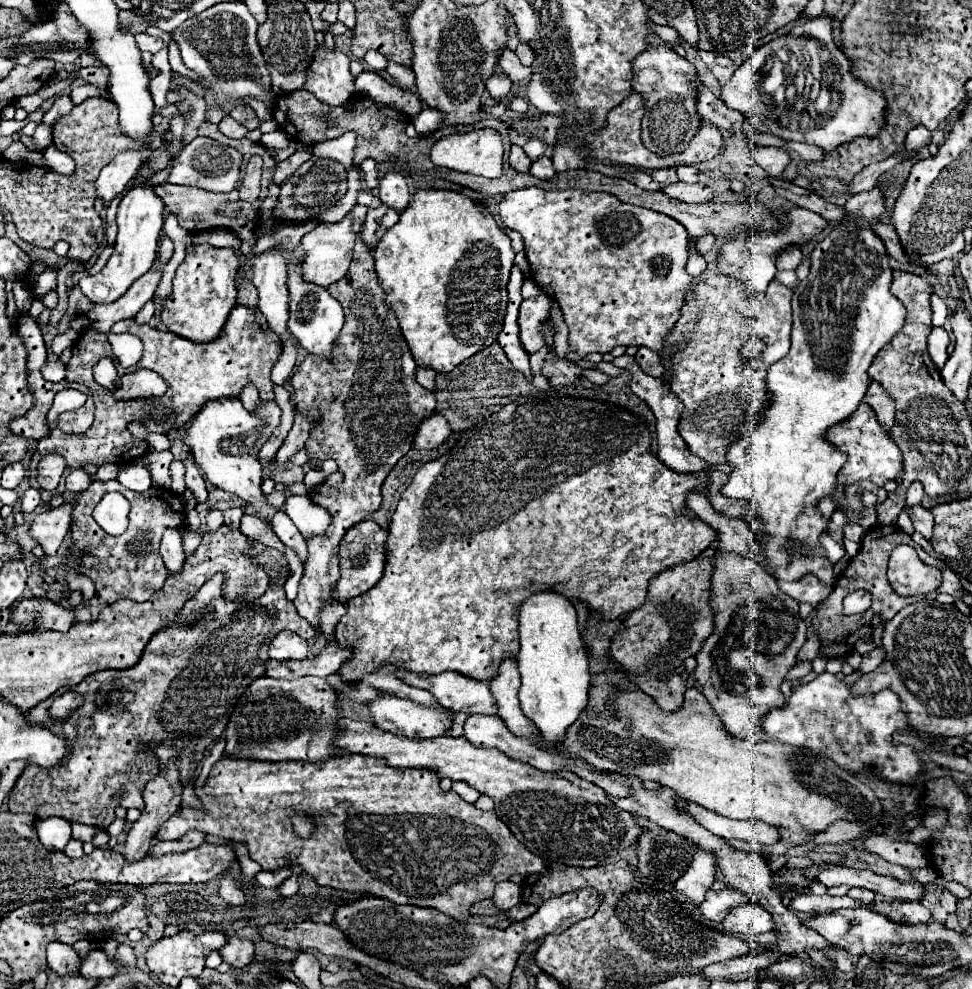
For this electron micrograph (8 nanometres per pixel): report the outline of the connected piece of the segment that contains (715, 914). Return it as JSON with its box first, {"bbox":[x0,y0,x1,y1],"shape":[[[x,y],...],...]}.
{"bbox":[699,888,749,922],"shape":[[[725,888],[723,892],[713,892],[713,890],[709,890],[705,902],[699,906],[699,914],[701,914],[705,920],[721,922],[721,920],[725,918],[725,912],[727,912],[731,906],[743,904],[743,902],[749,902],[749,900],[743,898],[743,894],[733,892],[733,890],[729,890],[729,888]]]}

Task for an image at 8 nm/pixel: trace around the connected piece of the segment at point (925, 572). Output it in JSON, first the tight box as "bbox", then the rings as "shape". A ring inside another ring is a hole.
{"bbox":[887,545,941,596],"shape":[[[909,545],[897,546],[889,556],[887,578],[901,596],[929,594],[941,586],[941,568],[925,565]]]}

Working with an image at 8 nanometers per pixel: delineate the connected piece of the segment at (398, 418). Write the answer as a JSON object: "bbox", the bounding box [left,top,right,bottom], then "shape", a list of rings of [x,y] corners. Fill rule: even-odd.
{"bbox":[291,238,435,656],"shape":[[[357,238],[355,250],[353,250],[353,262],[351,268],[347,272],[347,278],[339,280],[337,284],[327,288],[331,292],[333,298],[337,298],[345,310],[345,324],[335,340],[335,348],[331,358],[321,358],[321,356],[313,356],[309,354],[303,364],[297,368],[297,372],[293,374],[291,386],[293,386],[293,400],[297,406],[297,412],[307,412],[307,410],[319,410],[321,412],[321,424],[317,424],[311,430],[311,436],[305,444],[313,470],[321,470],[321,464],[325,460],[335,460],[339,466],[339,472],[343,474],[343,484],[333,488],[333,486],[325,486],[319,484],[315,488],[309,490],[309,498],[325,508],[331,514],[331,524],[325,530],[325,534],[317,534],[317,536],[309,536],[307,538],[307,562],[305,562],[305,574],[301,578],[301,586],[299,586],[299,596],[295,600],[295,608],[299,612],[299,616],[303,616],[315,630],[315,642],[311,644],[311,652],[313,656],[317,656],[323,648],[325,648],[325,634],[321,630],[321,620],[319,620],[319,612],[323,608],[325,602],[335,600],[333,590],[337,586],[337,578],[339,574],[339,542],[343,538],[343,534],[357,522],[365,520],[367,514],[379,510],[381,506],[381,484],[387,478],[387,474],[393,470],[393,466],[413,448],[413,440],[417,434],[417,426],[421,426],[421,422],[431,416],[435,412],[435,396],[433,392],[421,388],[415,380],[415,360],[405,344],[405,338],[401,336],[397,318],[393,316],[393,312],[389,312],[389,308],[385,306],[385,292],[377,280],[375,274],[375,262],[373,262],[373,254],[367,250],[367,246],[363,244],[361,238]]]}

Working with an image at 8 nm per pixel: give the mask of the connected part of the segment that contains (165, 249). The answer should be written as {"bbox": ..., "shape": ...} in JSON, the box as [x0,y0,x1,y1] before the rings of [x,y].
{"bbox":[159,236,173,264],"shape":[[[163,236],[161,238],[161,244],[159,244],[159,260],[163,264],[167,264],[171,256],[173,256],[173,242],[171,242],[169,236]]]}

